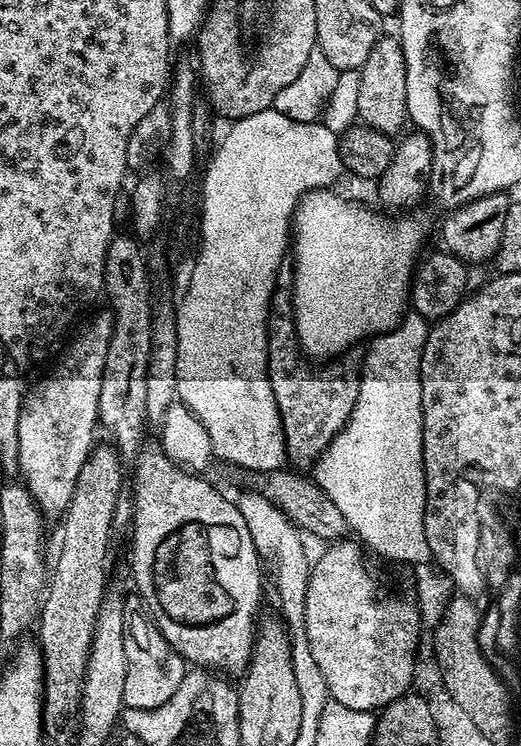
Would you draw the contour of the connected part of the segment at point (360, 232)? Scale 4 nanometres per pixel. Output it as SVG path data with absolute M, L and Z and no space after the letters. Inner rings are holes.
M331 187L313 188L311 192L305 193L296 203L296 209L292 214L292 225L290 227L290 252L296 255L296 269L292 272L292 300L290 299L290 311L293 320L296 321L296 338L300 342L300 350L305 357L315 358L324 362L329 358L339 357L347 353L351 344L356 344L359 340L367 341L375 338L382 332L388 332L396 327L406 315L406 305L410 300L410 289L412 287L412 277L416 271L416 265L425 251L424 239L428 236L428 228L419 220L416 214L400 214L397 220L391 220L388 216L379 216L376 212L371 212L368 208L359 208L356 204L351 204L344 196L332 192Z

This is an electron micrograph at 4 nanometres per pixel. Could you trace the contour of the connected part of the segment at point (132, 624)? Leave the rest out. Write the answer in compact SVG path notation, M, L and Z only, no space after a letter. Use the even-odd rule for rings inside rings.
M130 596L125 599L124 653L126 655L126 680L124 681L123 705L134 709L156 709L168 702L181 685L188 666L153 622L143 601Z

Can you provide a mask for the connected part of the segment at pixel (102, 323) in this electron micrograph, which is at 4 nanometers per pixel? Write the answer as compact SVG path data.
M104 310L65 350L64 361L45 380L31 386L25 395L17 432L19 475L45 514L63 514L67 510L78 482L78 470L82 470L82 462L88 460L88 453L94 447L92 431L98 428L98 398L102 394L102 370L106 366L106 350L111 337L112 313Z

